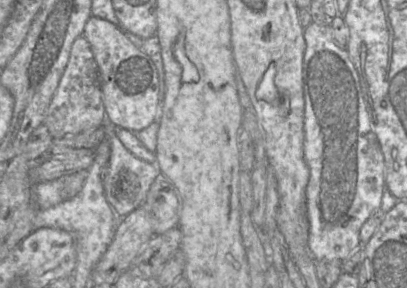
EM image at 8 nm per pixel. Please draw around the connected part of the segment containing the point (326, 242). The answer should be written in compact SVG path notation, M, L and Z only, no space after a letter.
M312 22L304 29L306 48L303 57L304 141L303 155L309 168L306 208L310 224L308 249L315 261L344 260L361 247L360 229L369 216L381 207L386 187L385 161L371 115L360 86L358 72L347 48L339 47L330 24Z

